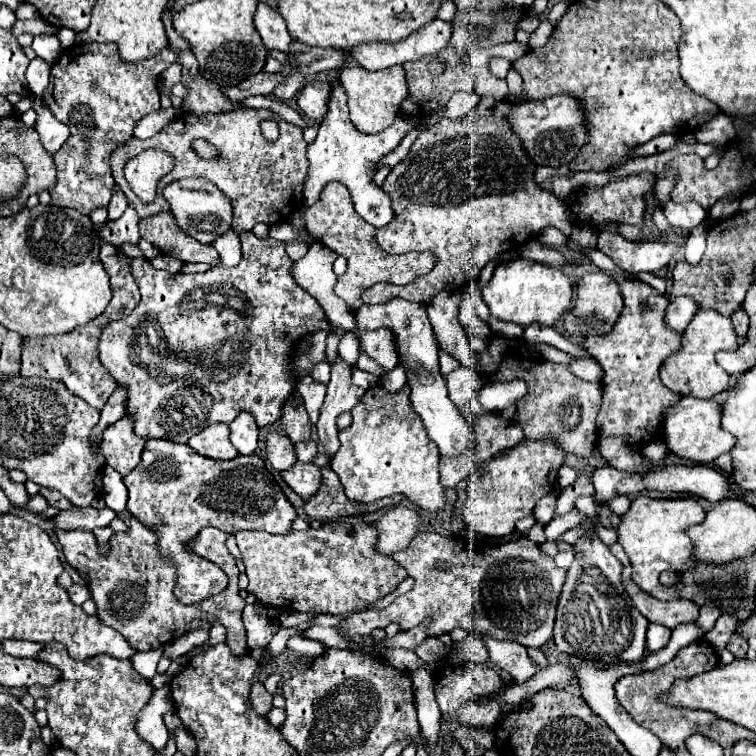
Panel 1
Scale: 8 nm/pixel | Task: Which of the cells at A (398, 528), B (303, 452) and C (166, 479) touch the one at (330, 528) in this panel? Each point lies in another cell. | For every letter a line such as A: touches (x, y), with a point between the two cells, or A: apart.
A: touches (378, 540)
B: apart
C: touches (264, 531)

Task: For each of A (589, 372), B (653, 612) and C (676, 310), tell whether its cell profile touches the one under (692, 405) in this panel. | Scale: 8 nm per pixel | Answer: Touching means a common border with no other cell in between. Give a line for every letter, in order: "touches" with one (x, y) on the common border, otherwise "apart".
A: apart
B: apart
C: apart

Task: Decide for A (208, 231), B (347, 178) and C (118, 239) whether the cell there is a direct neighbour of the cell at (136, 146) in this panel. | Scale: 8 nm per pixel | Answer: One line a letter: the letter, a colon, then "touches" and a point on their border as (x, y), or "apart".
A: touches (209, 182)
B: touches (305, 173)
C: touches (135, 210)

